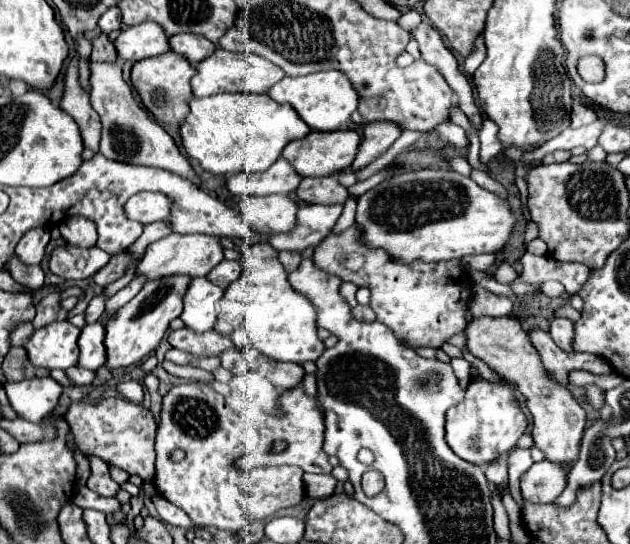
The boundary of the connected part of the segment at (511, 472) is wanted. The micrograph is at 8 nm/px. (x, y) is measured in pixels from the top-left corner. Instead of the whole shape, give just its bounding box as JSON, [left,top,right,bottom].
[508,448,533,508]

